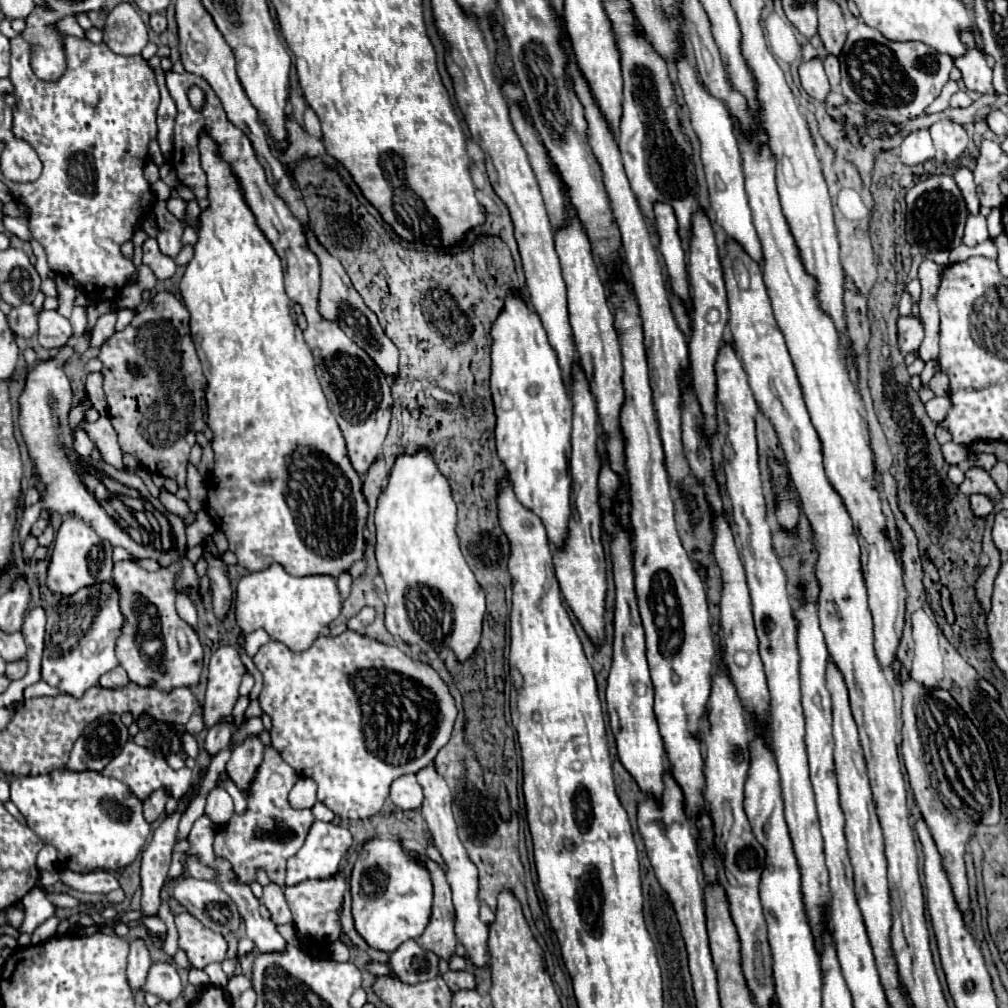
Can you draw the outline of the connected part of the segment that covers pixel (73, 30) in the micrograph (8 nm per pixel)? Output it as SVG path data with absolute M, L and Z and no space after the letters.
M67 15L67 17L59 19L59 23L57 23L57 29L59 29L61 33L67 33L67 35L85 37L85 31L83 31L83 29L81 29L81 25L77 23L77 19L75 19L75 17L71 17L71 15Z

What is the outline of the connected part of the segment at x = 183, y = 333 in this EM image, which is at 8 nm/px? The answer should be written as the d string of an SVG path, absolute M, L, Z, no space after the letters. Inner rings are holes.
M157 293L147 307L135 315L135 319L125 327L125 331L115 333L109 341L103 343L99 359L103 363L101 373L105 375L105 395L107 395L107 415L119 435L119 445L123 453L135 455L135 459L145 465L149 473L159 473L163 477L171 477L181 485L185 485L185 471L189 461L189 451L195 445L195 435L205 429L207 407L205 405L205 377L201 371L201 363L197 353L193 351L193 341L189 335L189 311L173 293ZM131 365L139 367L141 373L133 373Z

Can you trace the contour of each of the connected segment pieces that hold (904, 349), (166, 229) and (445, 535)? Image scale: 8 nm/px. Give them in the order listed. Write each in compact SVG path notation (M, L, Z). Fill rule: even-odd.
M907 315L899 317L899 349L903 355L917 351L923 341L923 321L919 317Z
M157 201L155 207L153 207L153 213L157 217L157 225L159 225L159 235L157 235L157 241L159 241L159 247L161 247L161 253L175 259L179 255L179 251L183 249L183 243L181 243L181 235L183 235L183 225L179 219L175 219L167 207L165 207L165 201Z
M421 447L417 455L397 455L387 477L387 487L381 491L377 501L375 527L375 555L389 597L385 607L385 625L389 633L401 637L409 645L419 645L421 651L423 643L427 643L425 649L433 649L435 643L443 643L455 651L459 661L467 659L479 645L481 623L485 615L485 595L459 549L457 505L451 495L449 481L437 469L427 447Z

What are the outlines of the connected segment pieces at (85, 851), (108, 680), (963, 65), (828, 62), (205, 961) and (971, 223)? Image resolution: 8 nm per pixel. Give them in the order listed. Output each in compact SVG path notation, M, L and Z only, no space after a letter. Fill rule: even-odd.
M61 767L51 771L49 775L15 777L11 781L11 801L17 805L27 825L39 835L39 839L57 849L59 861L67 863L69 869L81 873L97 869L115 871L131 865L151 833L151 827L143 817L141 801L131 793L131 789L125 783L113 777L105 777L99 771L71 771L67 767Z
M123 667L113 669L111 673L105 673L97 683L97 687L103 687L103 689L125 689L127 685L129 685L129 677Z
M961 31L961 41L965 43L965 55L955 59L955 67L963 73L965 87L971 91L979 91L985 95L993 95L995 89L991 85L991 67L985 61L985 55L975 45L975 35L971 31Z
M827 55L825 61L823 61L823 67L825 67L825 73L829 77L829 83L831 87L835 89L839 85L839 61L835 55Z
M189 913L175 917L179 929L179 947L187 953L191 967L203 969L213 961L223 961L227 955L227 939L201 925Z
M981 213L977 215L969 215L967 217L967 223L965 223L965 237L963 237L963 243L965 245L979 245L983 241L989 239L989 233L987 233L987 223L985 223L985 217Z

